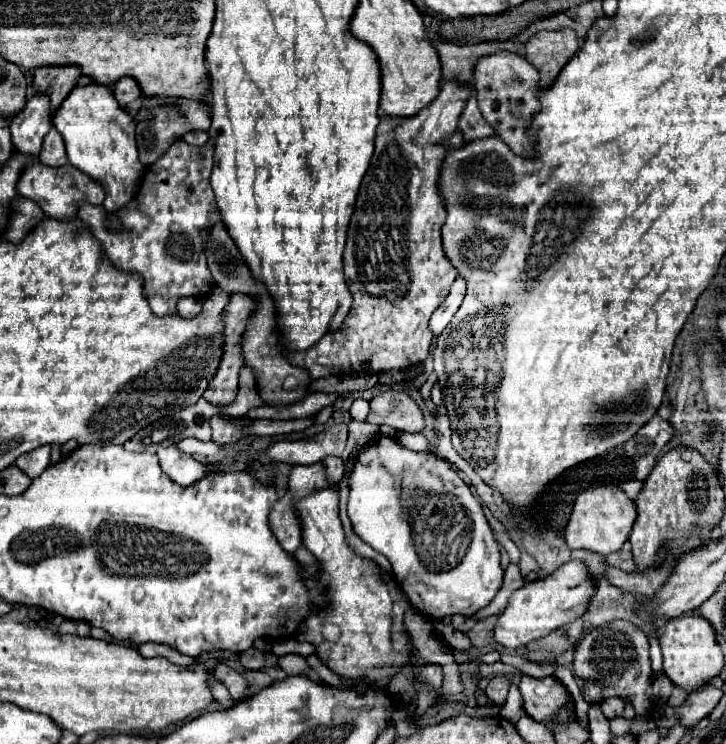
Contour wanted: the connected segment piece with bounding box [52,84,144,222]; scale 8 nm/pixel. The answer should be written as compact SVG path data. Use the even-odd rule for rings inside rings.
M88 84L82 88L76 86L68 94L68 98L52 114L52 124L64 136L70 164L104 186L106 200L102 206L114 222L114 212L124 208L130 198L134 198L144 174L144 166L138 162L134 118L118 106L112 88Z

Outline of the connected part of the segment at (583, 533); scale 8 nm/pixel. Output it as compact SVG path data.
M616 484L596 486L578 494L564 538L570 548L586 548L586 550L608 556L622 548L622 544L630 536L634 522L636 522L636 502L628 498L620 486Z

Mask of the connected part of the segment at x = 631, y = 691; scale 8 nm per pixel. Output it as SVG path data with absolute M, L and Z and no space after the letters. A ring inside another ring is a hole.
M614 620L588 636L574 650L574 674L584 682L602 684L602 698L626 698L632 702L638 716L648 716L654 708L652 698L652 666L650 642L646 634L626 620Z

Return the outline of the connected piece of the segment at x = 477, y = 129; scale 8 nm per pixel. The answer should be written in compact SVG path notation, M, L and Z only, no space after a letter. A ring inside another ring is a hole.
M472 88L470 102L466 104L466 110L462 112L462 118L458 122L458 130L464 132L464 142L472 142L478 138L488 138L494 134L494 128L482 118L478 104L476 104L476 92Z

